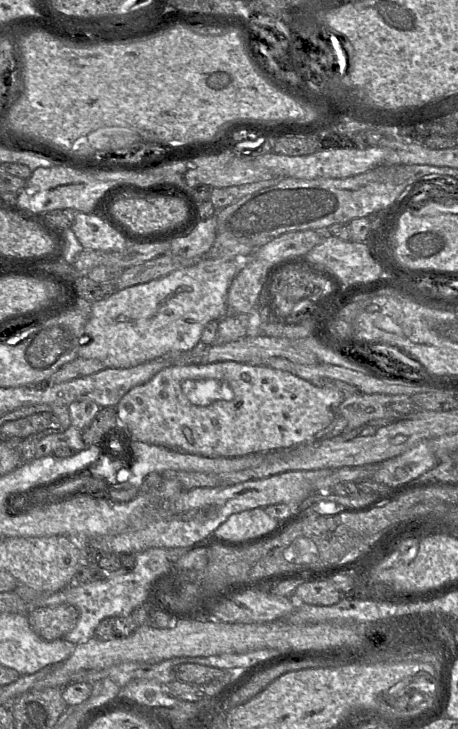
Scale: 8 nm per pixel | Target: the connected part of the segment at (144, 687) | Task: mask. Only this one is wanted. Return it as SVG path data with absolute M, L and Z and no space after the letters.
M148 679L132 680L120 688L119 695L158 709L169 709L177 701L183 701L169 694L168 685L163 685L158 680Z

